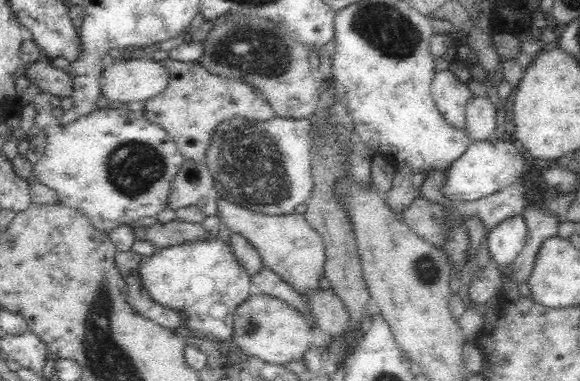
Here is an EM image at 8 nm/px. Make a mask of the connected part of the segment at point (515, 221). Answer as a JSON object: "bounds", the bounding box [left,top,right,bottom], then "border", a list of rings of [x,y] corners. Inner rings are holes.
{"bounds":[484,214,528,267],"border":[[[521,214],[514,215],[488,231],[484,247],[491,261],[500,267],[510,267],[526,246],[528,228]]]}

